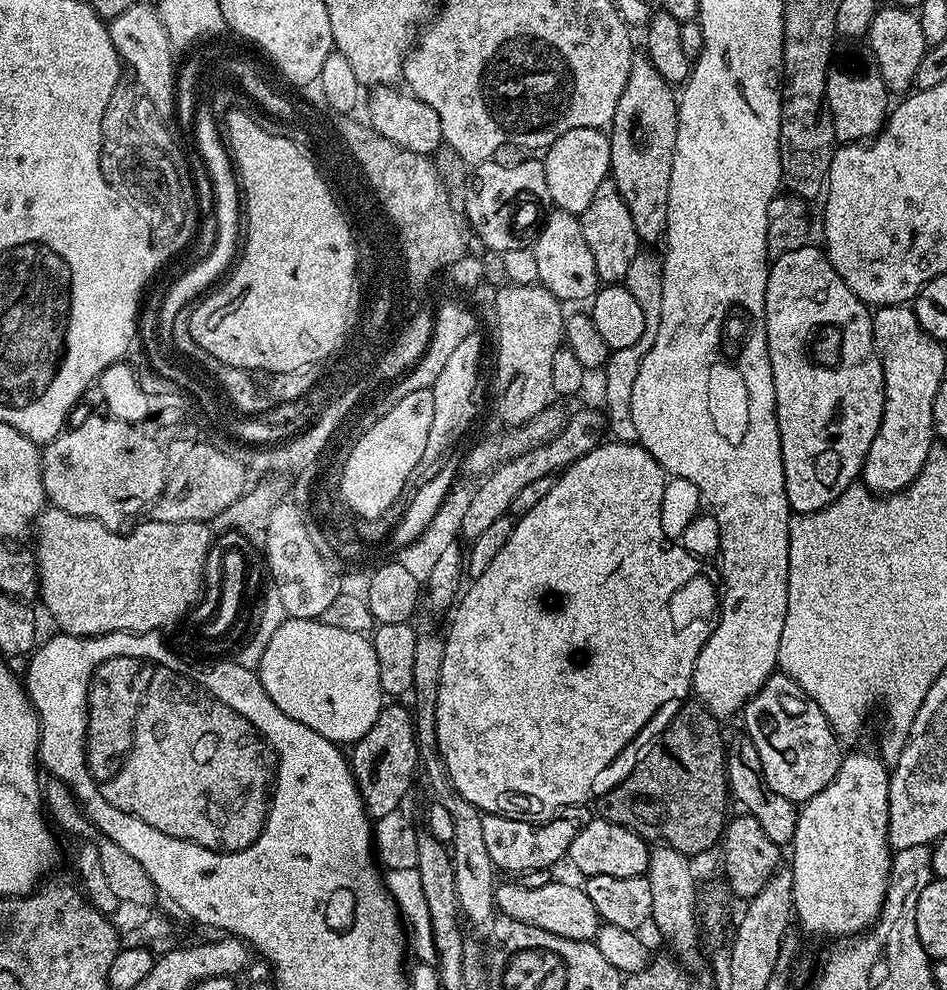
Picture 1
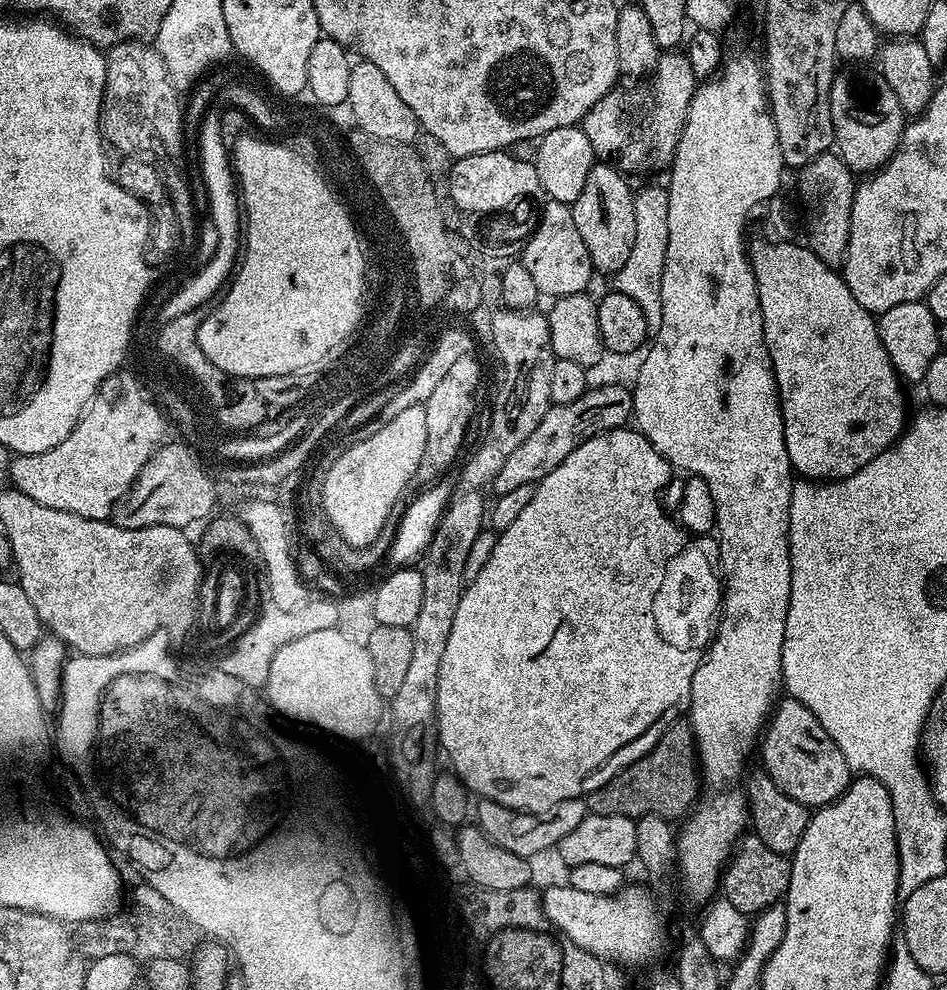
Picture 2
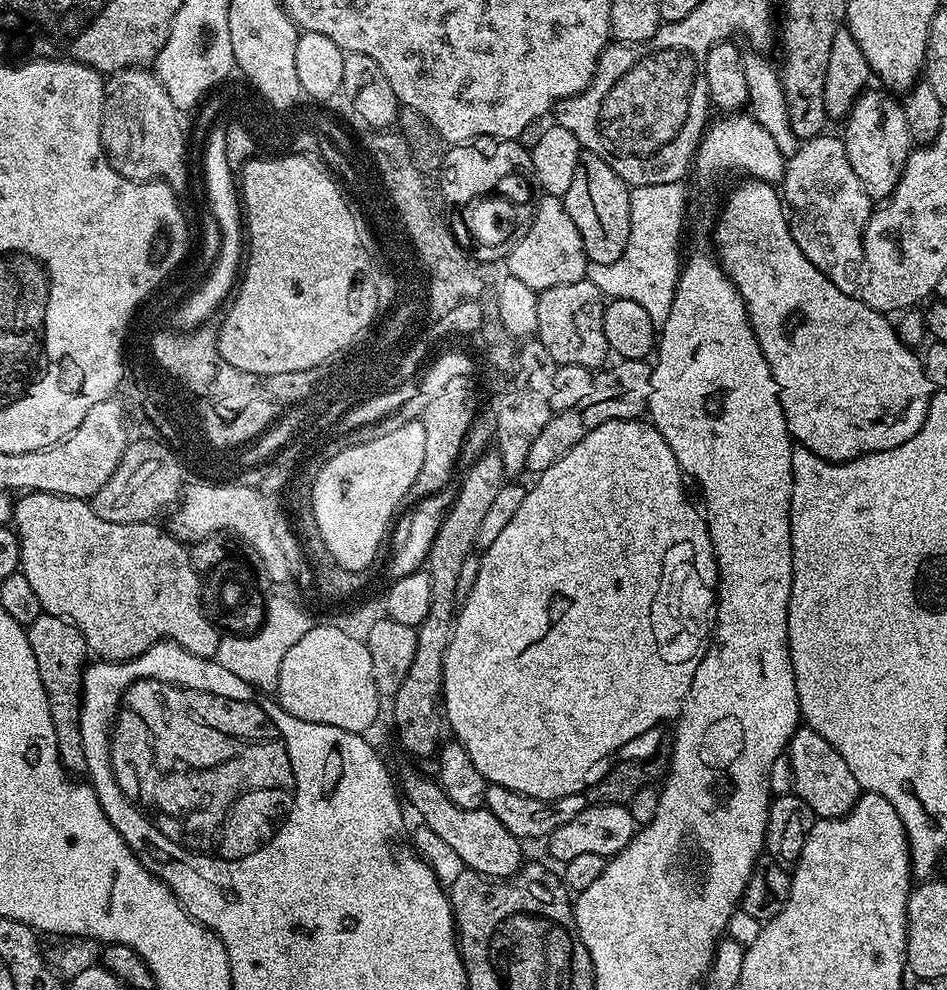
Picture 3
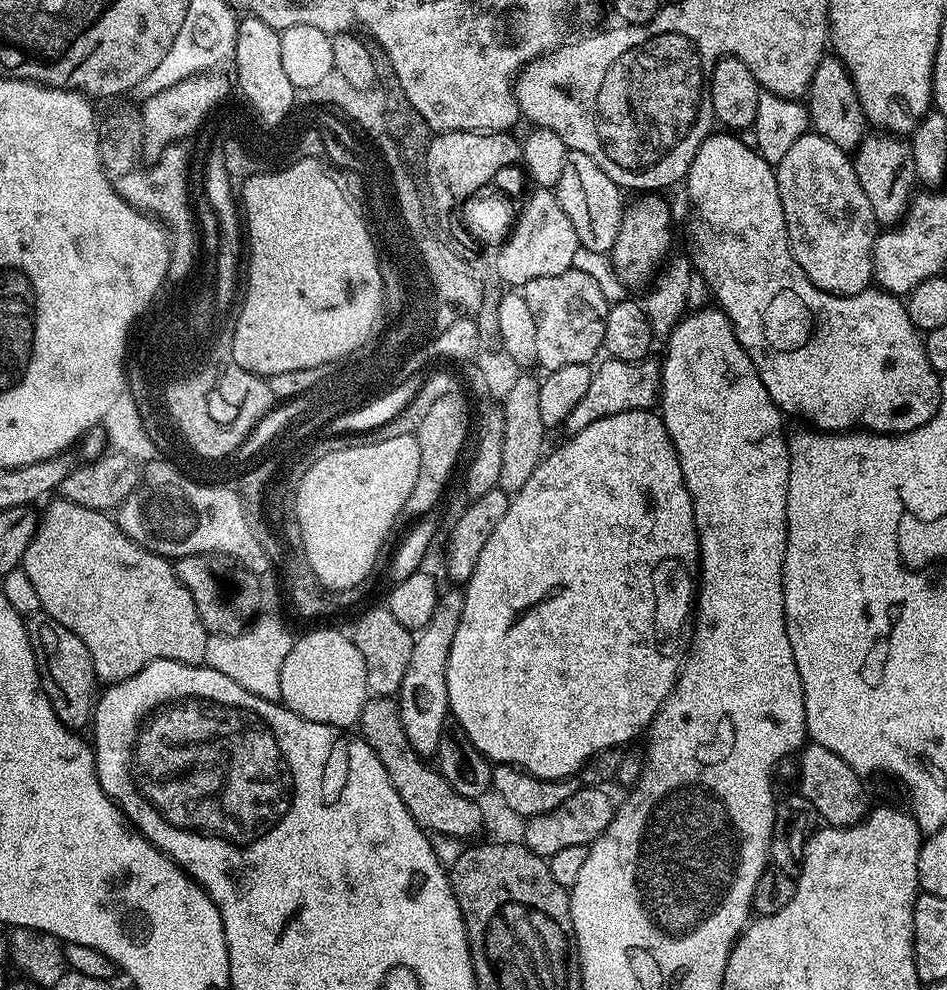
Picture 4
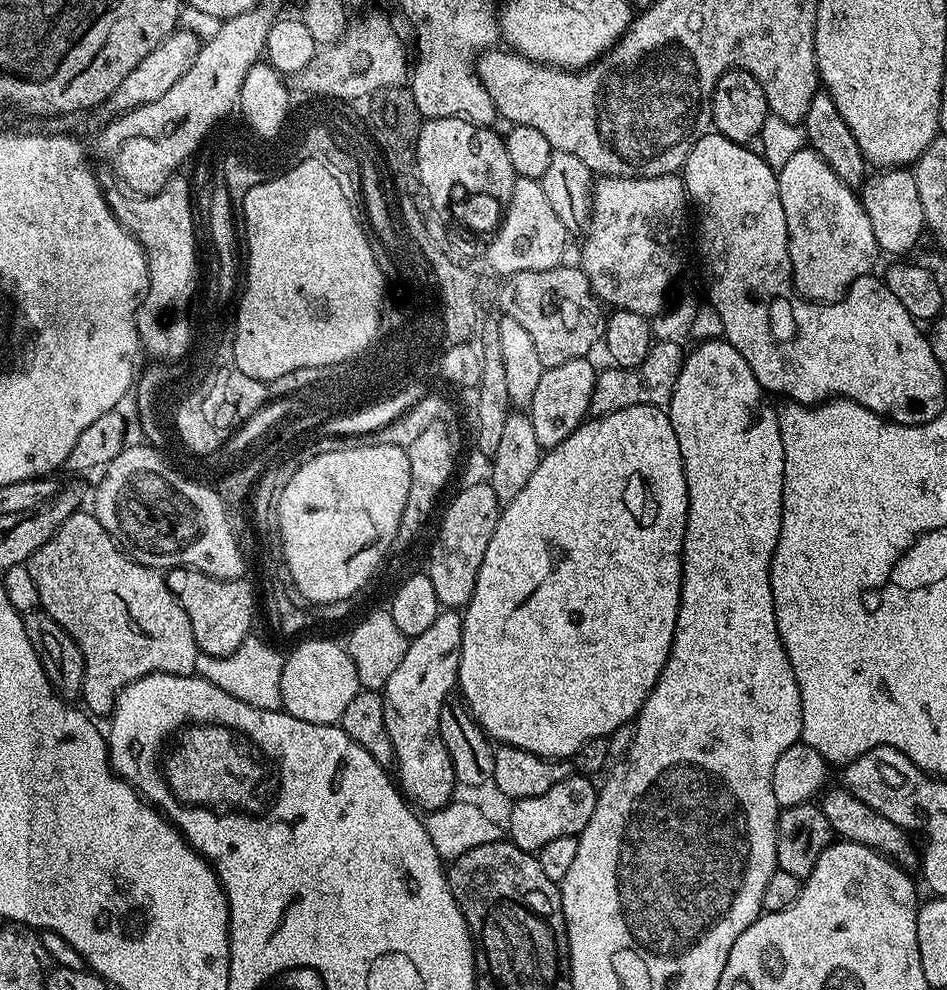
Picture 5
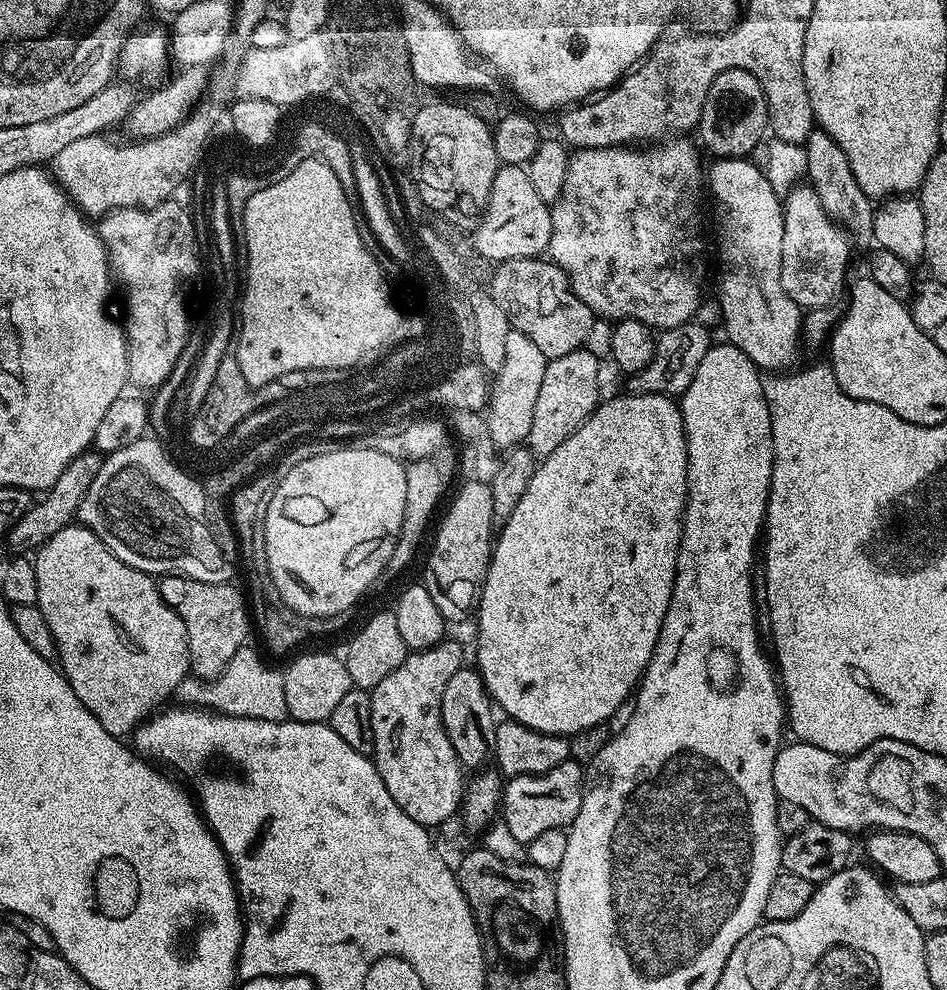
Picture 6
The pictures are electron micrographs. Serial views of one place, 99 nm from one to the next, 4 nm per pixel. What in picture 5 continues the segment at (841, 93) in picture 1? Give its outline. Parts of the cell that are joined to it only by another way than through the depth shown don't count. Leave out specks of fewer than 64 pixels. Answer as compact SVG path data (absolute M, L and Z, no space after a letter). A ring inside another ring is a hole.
M888 166L877 176L869 175L862 188L862 201L865 210L869 214L871 229L874 232L874 238L877 240L877 246L881 253L889 252L892 258L900 258L903 252L908 252L920 240L920 235L925 235L926 225L924 223L924 211L922 210L922 198L918 198L918 186L916 177L907 167Z

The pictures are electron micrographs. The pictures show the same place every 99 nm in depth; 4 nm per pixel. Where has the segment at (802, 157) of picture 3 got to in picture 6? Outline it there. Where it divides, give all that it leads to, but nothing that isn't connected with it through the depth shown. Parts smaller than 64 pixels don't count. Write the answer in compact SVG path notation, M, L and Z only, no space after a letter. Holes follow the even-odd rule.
M797 185L785 197L783 205L783 250L780 267L783 293L802 310L831 307L839 298L846 282L853 248L851 235L829 218L811 185Z

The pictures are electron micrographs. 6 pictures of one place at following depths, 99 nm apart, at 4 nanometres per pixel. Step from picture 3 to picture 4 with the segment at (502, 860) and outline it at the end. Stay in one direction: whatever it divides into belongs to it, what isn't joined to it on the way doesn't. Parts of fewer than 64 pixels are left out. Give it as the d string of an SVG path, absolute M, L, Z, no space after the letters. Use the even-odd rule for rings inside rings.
M372 696L360 715L358 732L362 739L378 754L378 762L386 766L390 784L410 812L411 816L425 831L444 834L459 840L466 840L483 829L484 818L475 799L458 794L441 773L425 757L410 746L406 730L402 730L400 705L387 696Z

